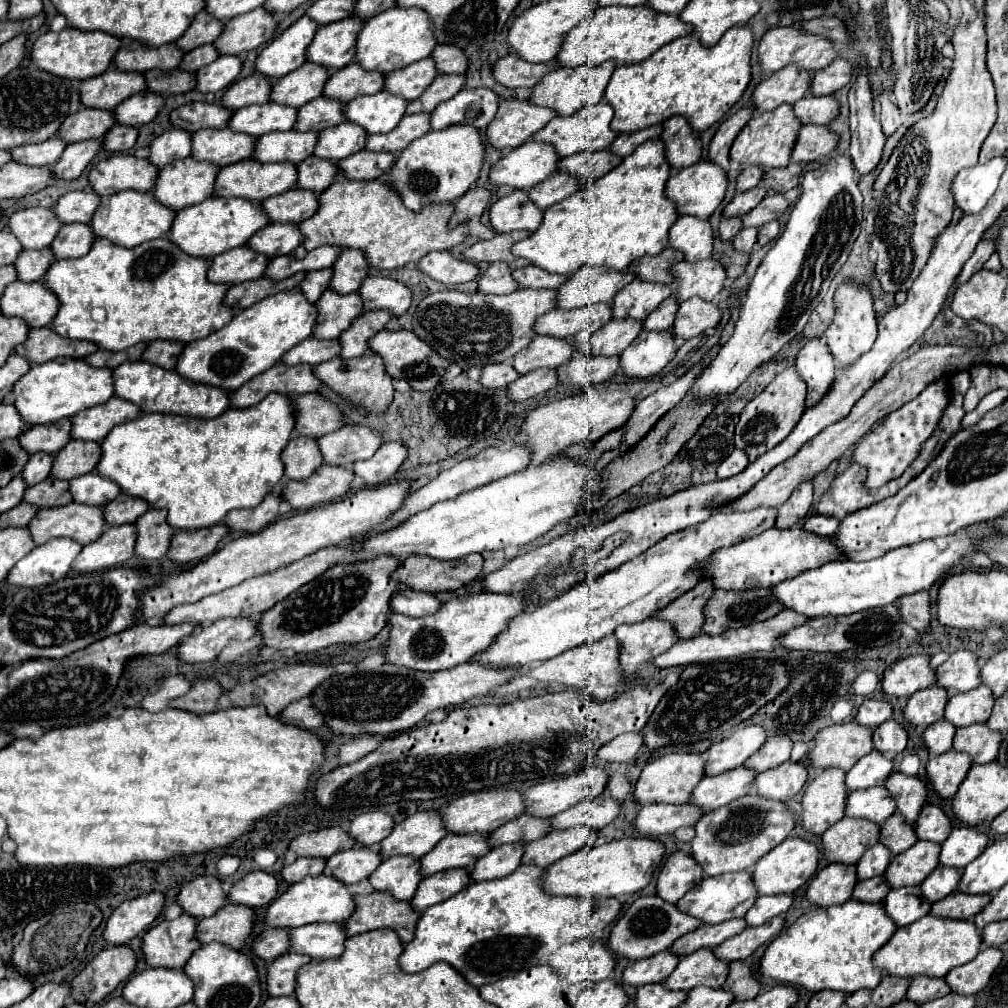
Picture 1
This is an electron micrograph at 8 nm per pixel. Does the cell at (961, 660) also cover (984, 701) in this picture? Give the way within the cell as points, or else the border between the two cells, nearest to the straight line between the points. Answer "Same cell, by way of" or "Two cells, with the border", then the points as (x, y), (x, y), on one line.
Two cells, with the border (949, 696), (954, 696), (956, 693), (971, 691), (972, 689), (976, 689), (976, 687), (979, 687), (982, 684)

